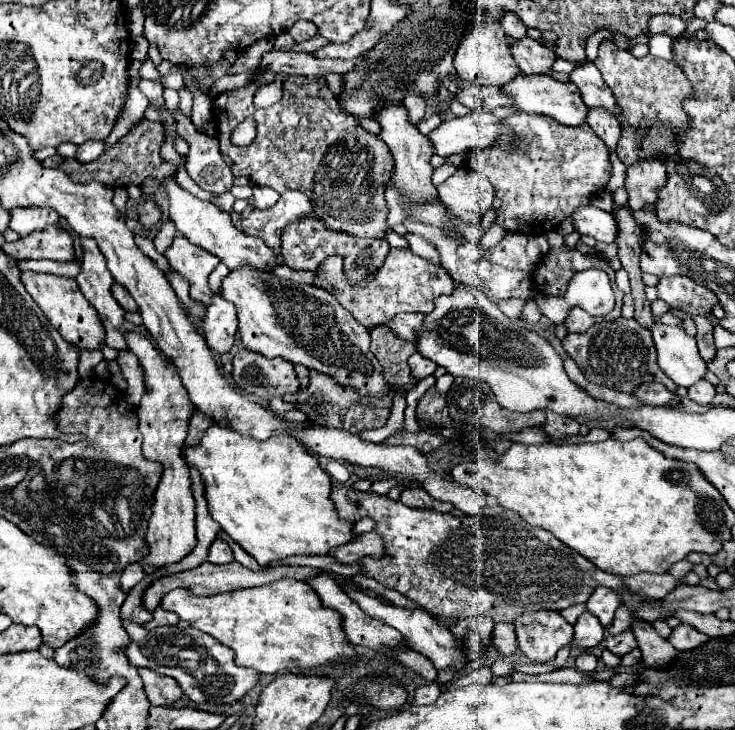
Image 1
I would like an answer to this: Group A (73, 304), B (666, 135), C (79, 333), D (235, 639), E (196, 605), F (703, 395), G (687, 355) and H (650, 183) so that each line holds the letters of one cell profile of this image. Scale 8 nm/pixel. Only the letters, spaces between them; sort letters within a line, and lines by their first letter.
A C
B
D E
F
G
H

